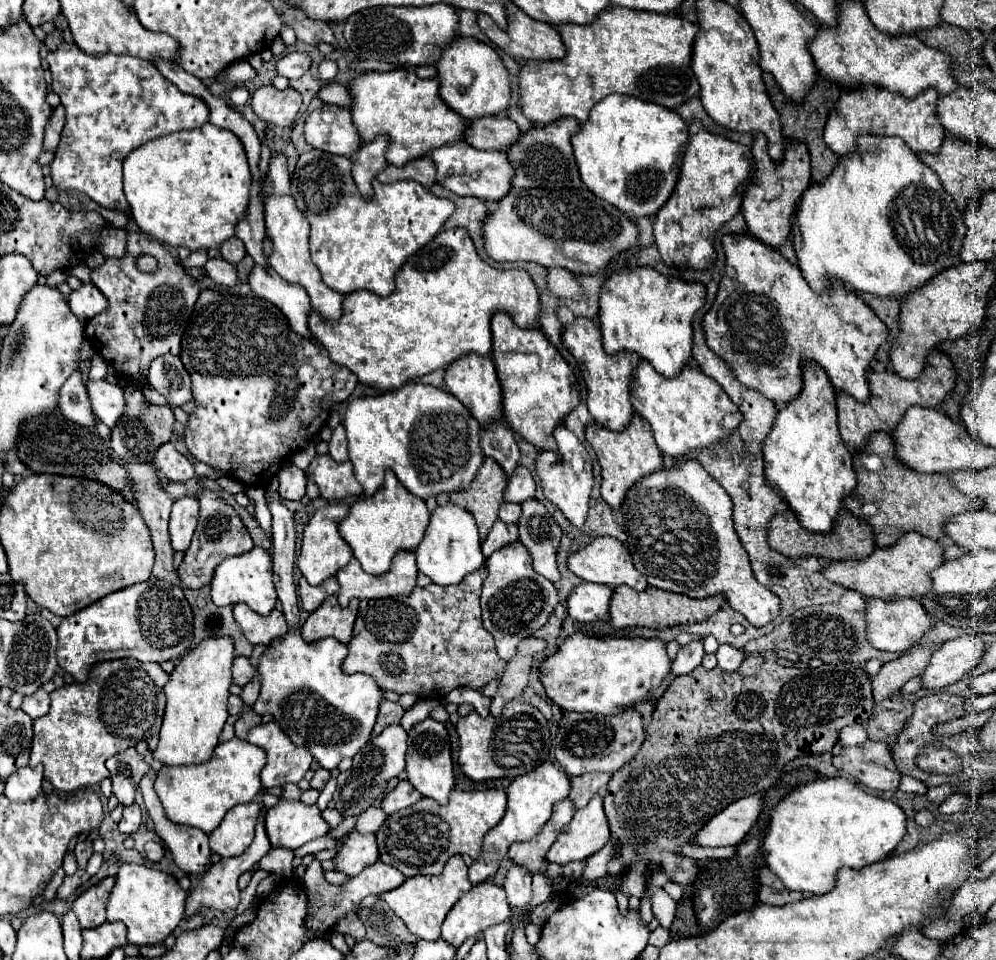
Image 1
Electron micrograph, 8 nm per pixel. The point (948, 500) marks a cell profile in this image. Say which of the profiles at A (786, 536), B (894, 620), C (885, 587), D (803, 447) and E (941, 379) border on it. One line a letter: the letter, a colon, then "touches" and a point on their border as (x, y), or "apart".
A: touches (864, 521)
B: apart
C: touches (908, 532)
D: touches (856, 484)
E: touches (875, 433)

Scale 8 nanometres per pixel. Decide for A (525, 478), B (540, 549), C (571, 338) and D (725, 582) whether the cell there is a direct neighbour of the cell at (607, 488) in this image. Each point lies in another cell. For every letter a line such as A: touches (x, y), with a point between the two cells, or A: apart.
A: apart
B: apart
C: touches (611, 429)
D: touches (634, 485)

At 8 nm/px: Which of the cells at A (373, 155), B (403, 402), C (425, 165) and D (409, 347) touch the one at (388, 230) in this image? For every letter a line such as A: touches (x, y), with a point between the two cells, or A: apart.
A: touches (356, 183)
B: apart
C: touches (403, 179)
D: touches (404, 263)

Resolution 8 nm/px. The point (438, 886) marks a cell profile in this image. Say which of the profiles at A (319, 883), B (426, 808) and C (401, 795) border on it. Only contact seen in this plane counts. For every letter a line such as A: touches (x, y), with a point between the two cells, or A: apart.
A: touches (394, 888)
B: touches (435, 874)
C: apart

